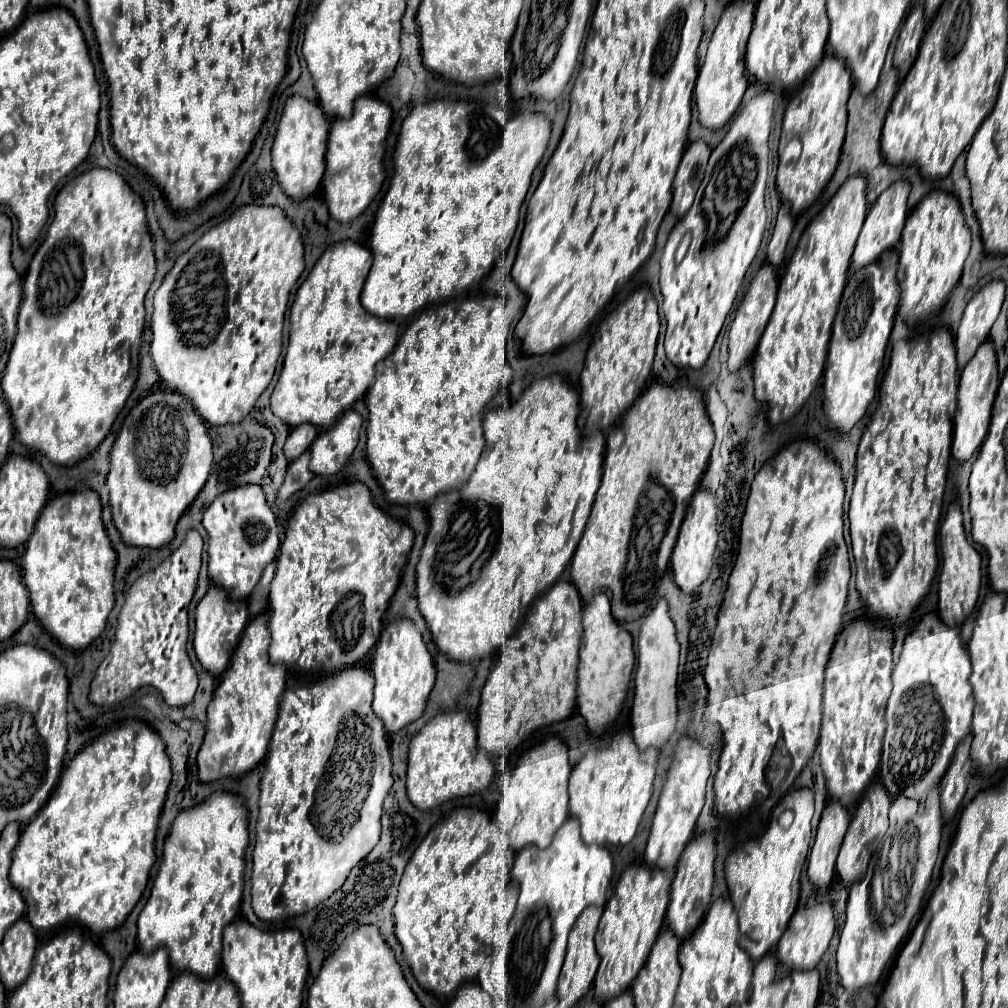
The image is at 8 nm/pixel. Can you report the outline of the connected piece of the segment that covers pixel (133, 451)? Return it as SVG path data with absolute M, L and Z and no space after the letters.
M157 391L139 401L111 449L111 471L107 475L113 523L123 541L149 549L167 545L179 517L203 489L211 461L213 451L205 421L185 397Z

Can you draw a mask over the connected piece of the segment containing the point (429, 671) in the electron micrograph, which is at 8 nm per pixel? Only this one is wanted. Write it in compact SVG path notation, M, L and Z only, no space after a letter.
M411 619L393 621L383 629L375 647L371 671L375 677L373 711L383 721L387 733L397 733L423 715L429 693L435 685L435 665L419 629Z

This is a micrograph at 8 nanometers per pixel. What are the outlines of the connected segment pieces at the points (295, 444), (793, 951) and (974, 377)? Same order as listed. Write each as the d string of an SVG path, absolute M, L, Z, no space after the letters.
M299 425L299 427L291 429L291 433L285 441L285 447L283 447L285 457L289 461L297 459L301 453L305 453L311 447L315 437L317 437L317 429L313 425Z
M819 903L809 909L799 909L791 921L787 931L783 933L779 947L777 947L777 959L783 965L789 965L789 969L815 969L819 959L829 947L829 941L835 931L835 919L833 919L833 907L831 903Z
M985 341L981 349L977 349L975 357L969 361L969 365L961 373L959 381L959 397L957 397L957 413L953 419L953 445L951 453L957 461L969 461L973 453L981 447L989 421L991 421L991 407L995 401L995 393L999 387L999 373L997 373L997 357L991 341Z

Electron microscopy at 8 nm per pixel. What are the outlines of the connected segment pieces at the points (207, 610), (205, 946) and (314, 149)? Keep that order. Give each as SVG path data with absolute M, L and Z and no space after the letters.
M211 585L207 595L201 599L197 611L195 611L195 639L193 647L197 653L199 663L203 669L207 669L211 675L219 677L229 667L229 659L233 651L237 649L237 643L241 639L241 633L249 621L247 605L241 605L239 601L231 601L221 587Z
M215 793L205 803L177 815L171 833L165 839L163 861L151 887L151 897L147 899L137 921L137 939L143 953L153 953L155 949L165 947L169 951L169 963L175 971L191 971L205 979L219 971L223 929L235 921L241 907L245 869L243 857L249 843L247 819L249 815L243 799L229 793Z
M293 95L287 99L283 117L273 143L273 169L285 195L293 201L309 199L321 187L321 173L325 173L325 141L329 137L329 121L317 103Z

